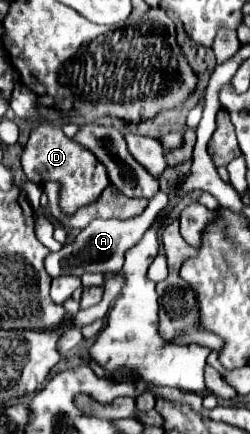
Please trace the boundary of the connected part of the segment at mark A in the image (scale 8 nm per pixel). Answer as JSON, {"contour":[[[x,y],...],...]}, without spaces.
{"contour":[[[159,191],[149,200],[148,206],[139,217],[127,219],[127,221],[121,221],[121,219],[95,219],[95,221],[91,221],[81,231],[81,235],[75,237],[75,241],[71,245],[65,245],[59,253],[49,253],[49,257],[45,261],[47,273],[51,273],[51,277],[59,277],[59,275],[81,277],[83,273],[113,275],[113,273],[121,271],[123,261],[125,261],[125,253],[141,241],[144,233],[167,202],[167,193]]]}

